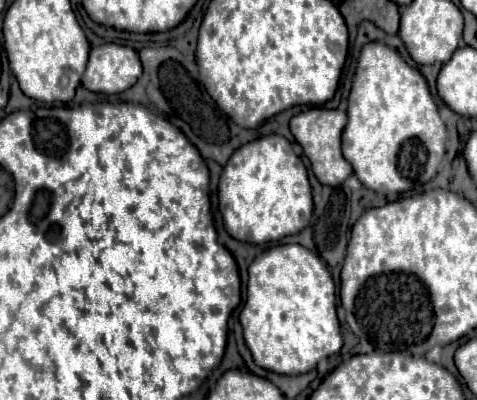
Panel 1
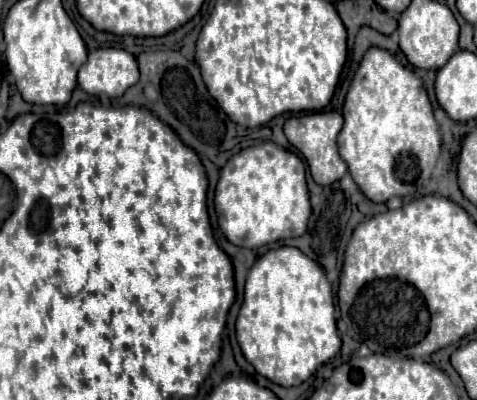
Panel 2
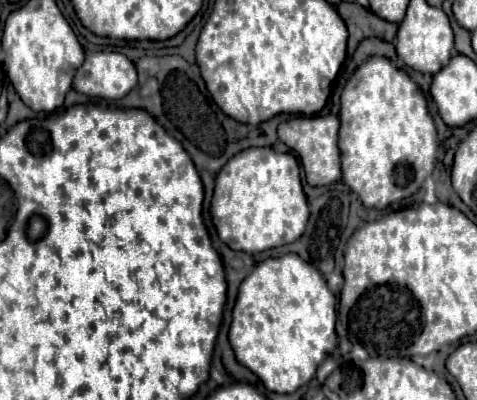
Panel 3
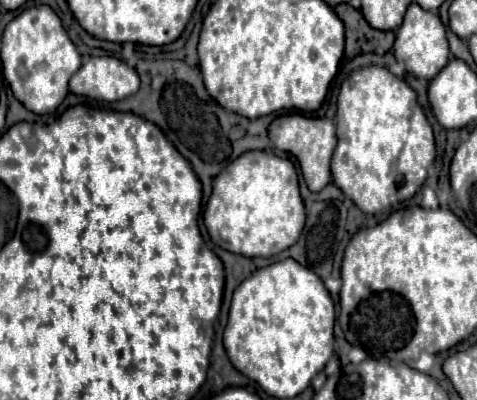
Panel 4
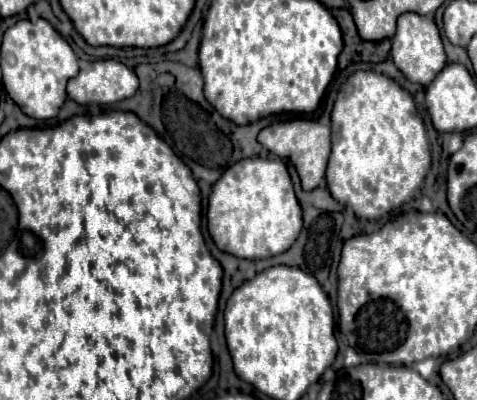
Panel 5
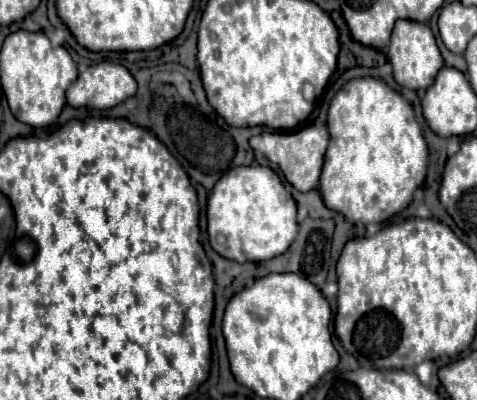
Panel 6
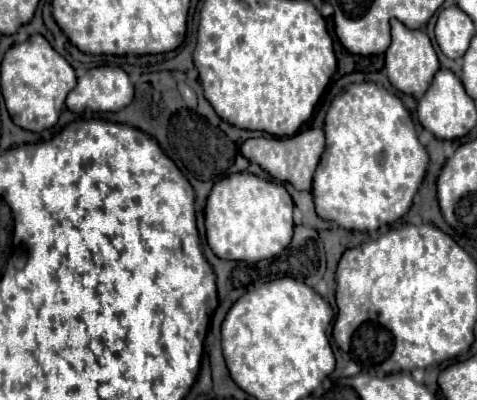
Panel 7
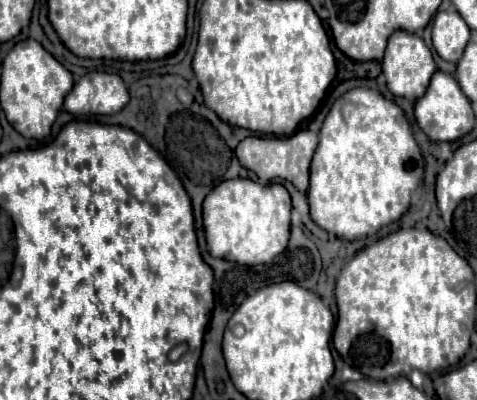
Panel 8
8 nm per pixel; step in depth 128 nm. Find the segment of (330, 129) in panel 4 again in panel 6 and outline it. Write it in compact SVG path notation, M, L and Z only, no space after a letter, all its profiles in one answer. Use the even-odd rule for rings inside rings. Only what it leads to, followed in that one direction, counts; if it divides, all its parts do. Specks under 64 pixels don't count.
M306 126L296 132L262 132L258 136L250 138L250 146L254 152L264 154L272 164L276 164L284 178L300 192L314 190L318 186L322 162L324 162L324 152L328 146L328 130L318 128L318 126Z

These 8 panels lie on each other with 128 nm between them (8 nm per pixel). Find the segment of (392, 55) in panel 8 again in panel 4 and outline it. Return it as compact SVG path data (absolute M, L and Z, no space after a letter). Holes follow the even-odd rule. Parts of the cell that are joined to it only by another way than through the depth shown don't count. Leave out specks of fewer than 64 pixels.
M410 4L404 22L396 32L396 42L394 42L394 58L406 64L406 70L414 74L416 78L426 78L432 80L448 62L450 50L448 50L448 40L446 40L446 30L434 12L422 10L418 4Z

